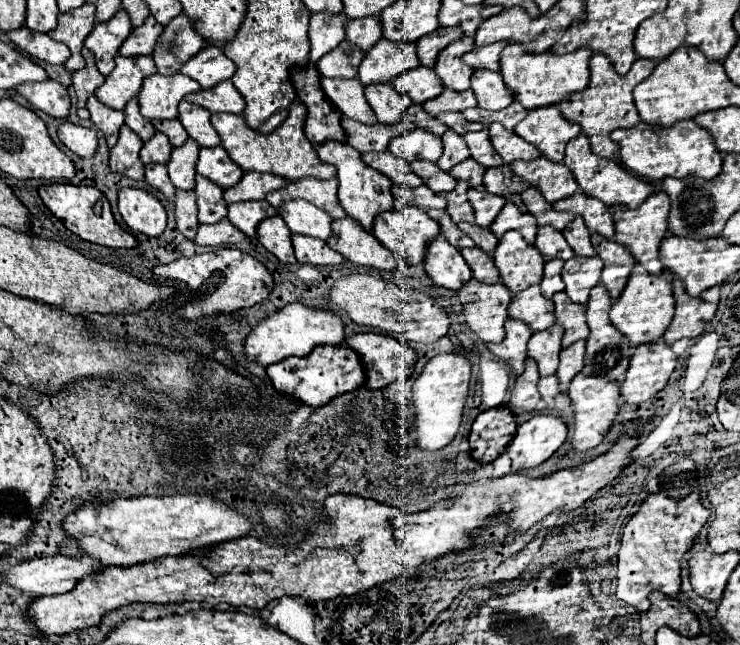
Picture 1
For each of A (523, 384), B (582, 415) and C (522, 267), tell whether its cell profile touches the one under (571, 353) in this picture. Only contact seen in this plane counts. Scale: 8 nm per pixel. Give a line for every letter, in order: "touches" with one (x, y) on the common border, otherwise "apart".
A: apart
B: touches (572, 379)
C: apart

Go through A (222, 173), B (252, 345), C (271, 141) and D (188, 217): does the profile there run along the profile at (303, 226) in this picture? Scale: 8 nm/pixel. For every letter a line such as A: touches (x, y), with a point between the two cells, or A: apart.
A: apart
B: apart
C: apart
D: apart

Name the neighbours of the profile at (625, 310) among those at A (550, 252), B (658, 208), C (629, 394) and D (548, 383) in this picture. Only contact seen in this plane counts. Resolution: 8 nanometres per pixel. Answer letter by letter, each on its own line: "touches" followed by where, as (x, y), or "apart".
A: apart
B: touches (647, 271)
C: touches (647, 343)
D: apart

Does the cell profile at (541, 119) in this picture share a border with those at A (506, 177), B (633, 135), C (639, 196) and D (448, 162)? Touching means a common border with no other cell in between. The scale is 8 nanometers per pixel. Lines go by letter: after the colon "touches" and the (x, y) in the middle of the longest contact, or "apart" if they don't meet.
A: apart
B: apart
C: touches (566, 146)
D: apart

